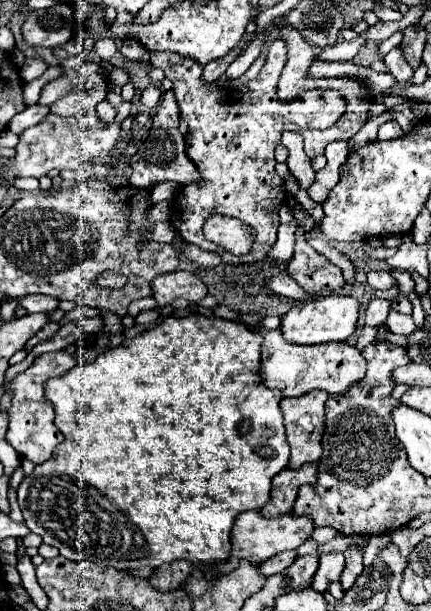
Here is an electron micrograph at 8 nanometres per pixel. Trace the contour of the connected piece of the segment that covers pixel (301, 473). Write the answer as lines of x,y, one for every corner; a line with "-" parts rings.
316,463
304,465
300,469
286,467
284,471
280,471
272,479
272,499
260,509
260,513
266,517
278,517
290,513
300,485
316,485
318,481
316,473
318,473

